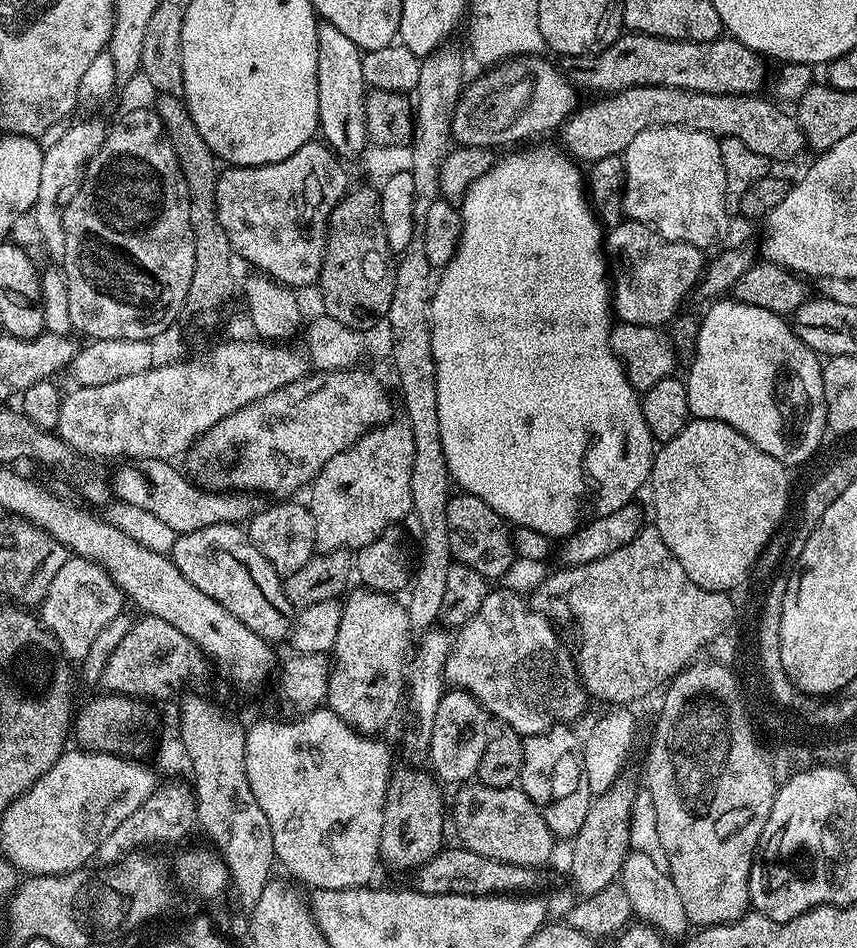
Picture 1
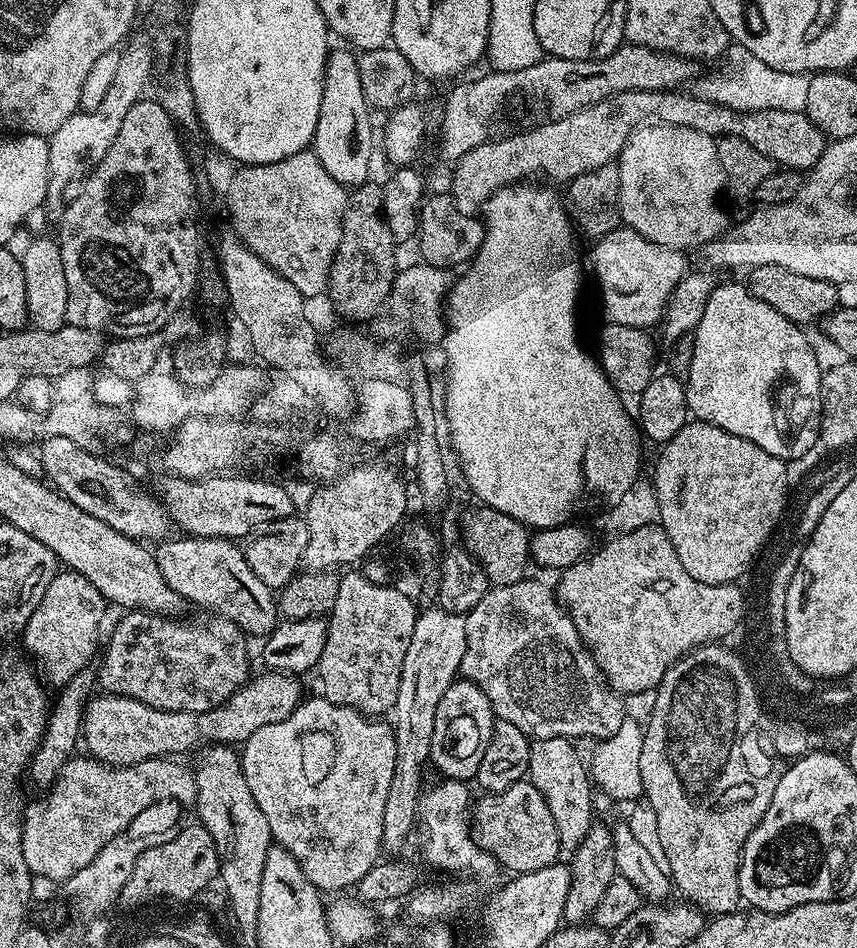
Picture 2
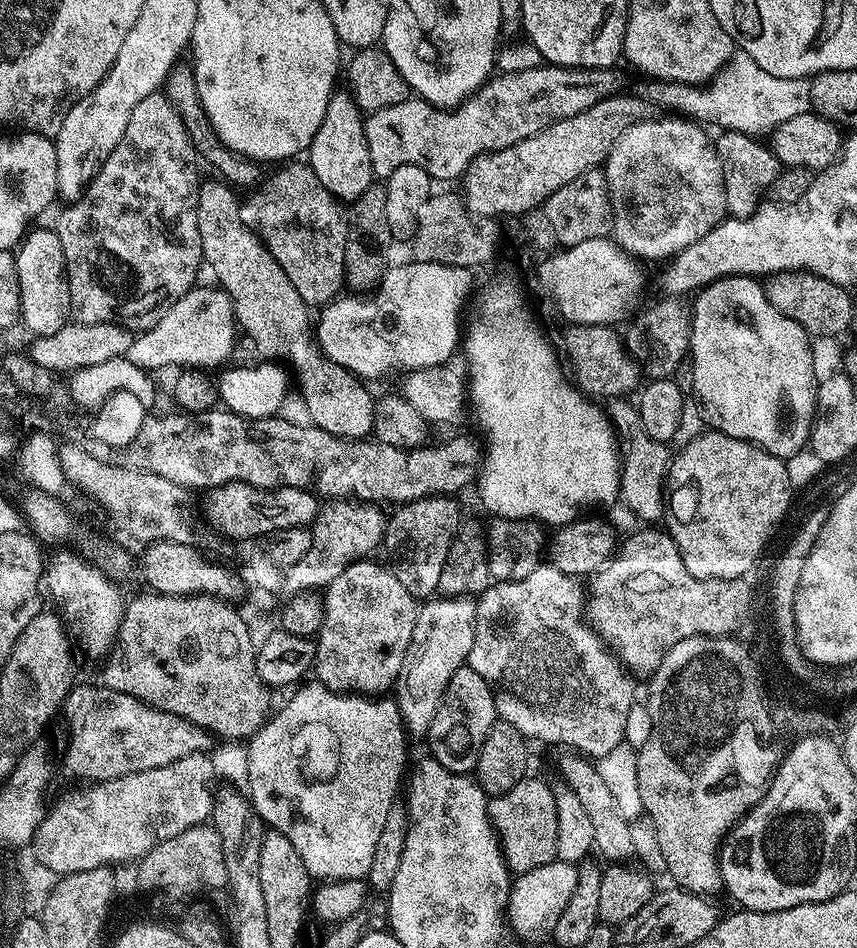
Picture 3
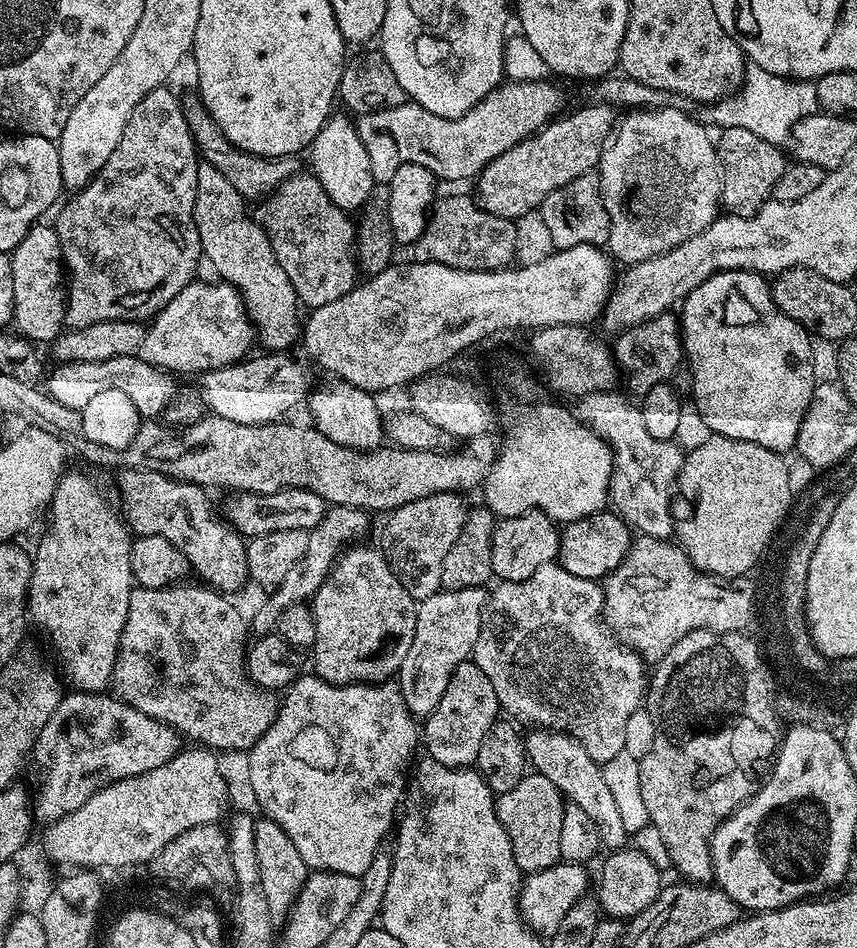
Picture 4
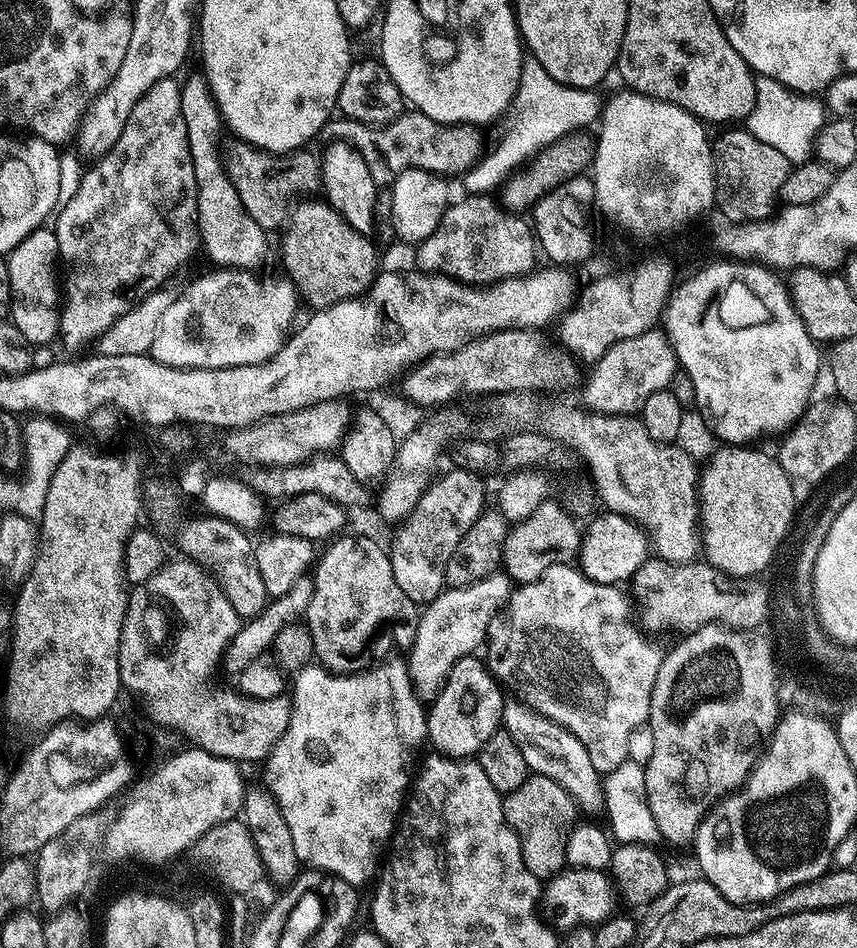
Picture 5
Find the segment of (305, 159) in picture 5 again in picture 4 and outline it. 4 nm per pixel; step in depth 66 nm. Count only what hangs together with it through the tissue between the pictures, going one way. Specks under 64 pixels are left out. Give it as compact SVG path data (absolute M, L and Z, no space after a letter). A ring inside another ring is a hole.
M190 54L183 56L178 66L170 70L170 78L166 86L180 98L182 114L186 118L186 126L190 126L190 134L196 143L199 159L203 163L214 166L214 170L218 170L218 174L222 174L222 178L226 178L226 182L230 182L230 186L234 186L234 190L238 190L238 194L242 194L245 201L252 202L256 199L259 201L261 198L271 196L279 184L301 171L296 156L256 156L252 152L234 146L230 138L222 134L222 130L208 113L208 107L200 99L198 62Z

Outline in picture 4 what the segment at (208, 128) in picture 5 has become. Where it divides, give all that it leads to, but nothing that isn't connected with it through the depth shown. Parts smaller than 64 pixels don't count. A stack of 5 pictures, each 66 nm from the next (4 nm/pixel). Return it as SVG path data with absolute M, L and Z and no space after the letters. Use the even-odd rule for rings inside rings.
M201 162L198 166L198 190L194 198L194 226L198 230L200 239L200 250L205 261L212 263L212 268L217 272L219 279L225 284L233 284L240 296L244 299L244 309L247 310L248 316L252 319L252 327L256 329L256 335L259 343L264 343L269 353L280 354L292 343L299 341L302 336L302 305L296 299L294 286L290 286L290 278L286 278L286 270L282 270L278 258L274 258L274 250L270 246L268 236L265 234L263 227L256 224L248 217L246 201L214 166Z

